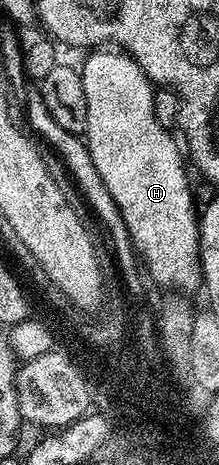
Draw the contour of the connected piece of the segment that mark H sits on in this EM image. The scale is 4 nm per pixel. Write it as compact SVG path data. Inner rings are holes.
M100 48L89 54L92 55L85 60L84 66L82 65L80 79L86 88L86 141L94 165L120 209L122 220L128 225L129 236L133 240L136 254L146 267L147 277L152 277L160 286L169 286L167 289L172 292L196 289L199 291L202 286L202 222L198 217L198 206L196 210L196 202L192 199L192 186L188 183L188 174L184 171L185 155L178 142L176 147L176 142L172 139L173 131L158 124L154 116L153 83L131 55L119 49Z

